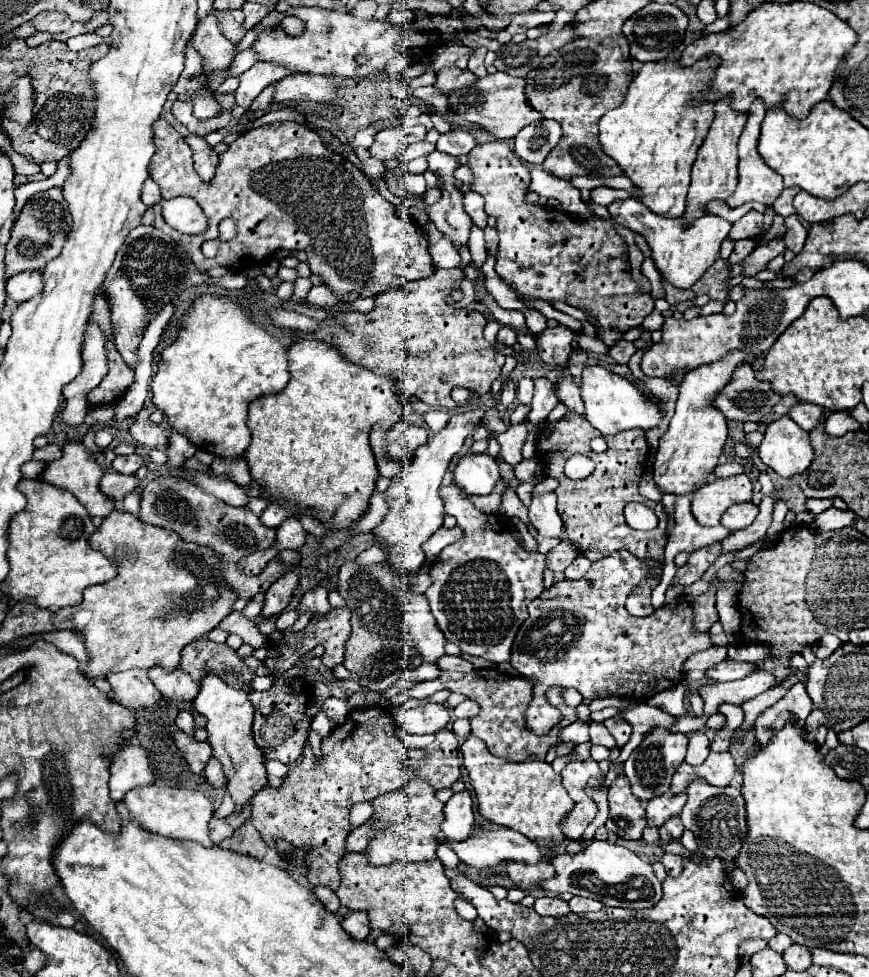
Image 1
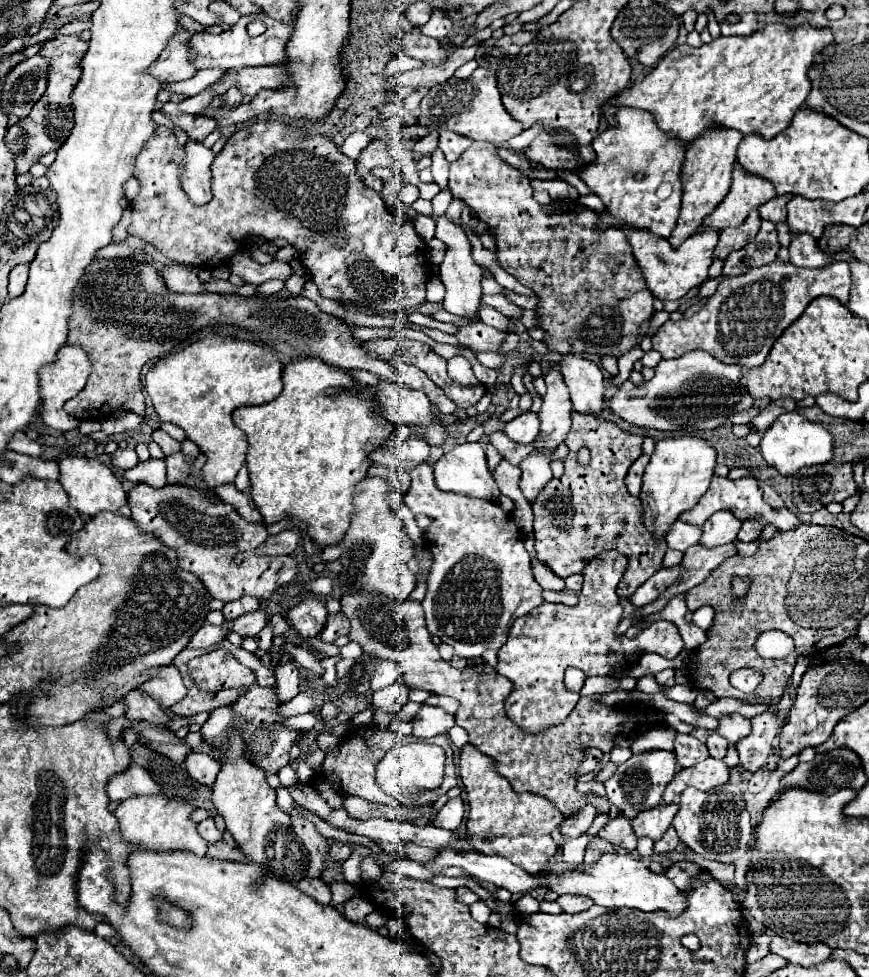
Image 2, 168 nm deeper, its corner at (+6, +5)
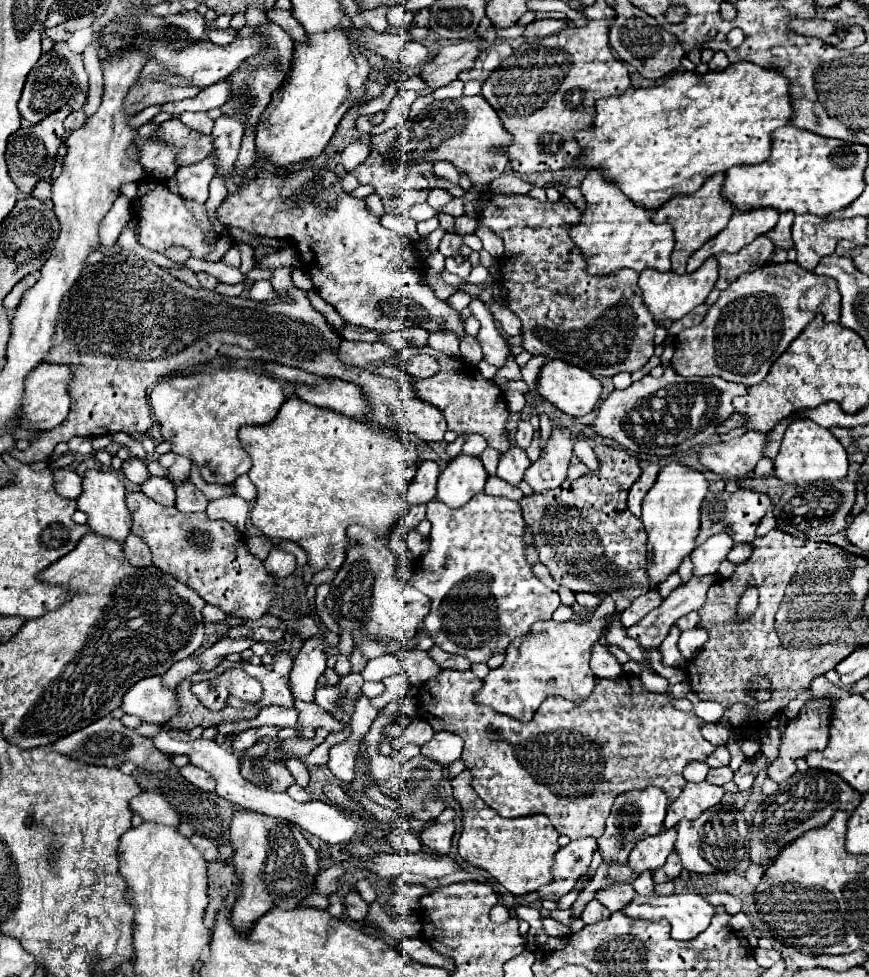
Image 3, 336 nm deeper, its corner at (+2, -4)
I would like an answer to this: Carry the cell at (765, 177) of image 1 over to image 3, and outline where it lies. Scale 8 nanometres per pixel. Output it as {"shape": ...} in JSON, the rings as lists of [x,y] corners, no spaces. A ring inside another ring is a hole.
{"shape":[[[758,208],[758,210],[750,210],[750,212],[734,212],[734,216],[730,218],[728,226],[714,236],[712,240],[708,240],[704,244],[704,248],[700,248],[698,252],[694,252],[688,260],[686,272],[694,272],[704,260],[718,256],[722,252],[728,254],[736,254],[740,252],[746,244],[750,244],[754,238],[770,232],[778,222],[778,214],[772,208]]]}

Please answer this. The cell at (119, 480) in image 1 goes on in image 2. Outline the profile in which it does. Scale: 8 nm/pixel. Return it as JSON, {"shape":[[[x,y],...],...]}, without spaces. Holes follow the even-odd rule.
{"shape":[[[148,459],[144,463],[138,463],[136,467],[124,471],[124,479],[132,483],[146,483],[152,487],[164,487],[166,485],[164,459]]]}

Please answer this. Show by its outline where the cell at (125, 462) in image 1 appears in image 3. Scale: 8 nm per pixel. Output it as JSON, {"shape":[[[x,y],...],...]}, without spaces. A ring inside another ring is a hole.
{"shape":[[[128,458],[128,460],[124,460],[122,472],[124,472],[124,476],[126,476],[132,484],[136,484],[136,486],[142,486],[144,480],[150,478],[150,472],[148,472],[148,468],[146,468],[146,462],[140,460],[140,458]]]}

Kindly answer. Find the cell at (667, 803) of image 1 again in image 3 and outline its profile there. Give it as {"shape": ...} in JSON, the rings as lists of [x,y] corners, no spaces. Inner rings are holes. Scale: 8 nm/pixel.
{"shape":[[[662,830],[658,836],[648,836],[646,840],[640,840],[636,848],[630,852],[630,862],[632,862],[632,872],[642,874],[642,872],[656,872],[658,868],[664,866],[666,858],[674,850],[674,840],[676,840],[676,830]]]}

